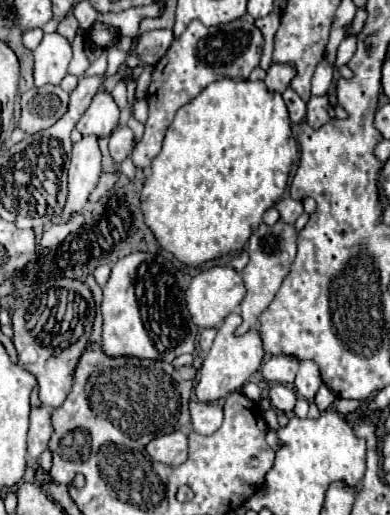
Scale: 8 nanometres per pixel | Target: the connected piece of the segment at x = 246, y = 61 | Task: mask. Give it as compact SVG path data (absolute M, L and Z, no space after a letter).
M251 16L237 18L235 22L227 22L223 26L203 26L199 20L191 22L187 30L173 40L167 54L157 62L153 70L153 82L149 86L147 104L149 104L149 120L145 122L143 138L137 142L133 150L133 164L141 170L147 170L151 166L151 160L159 154L161 142L165 138L165 132L169 124L173 122L173 116L179 108L183 108L187 102L191 102L199 92L219 80L219 78L239 78L247 80L247 76L259 66L263 48L263 34L255 26L255 20Z

